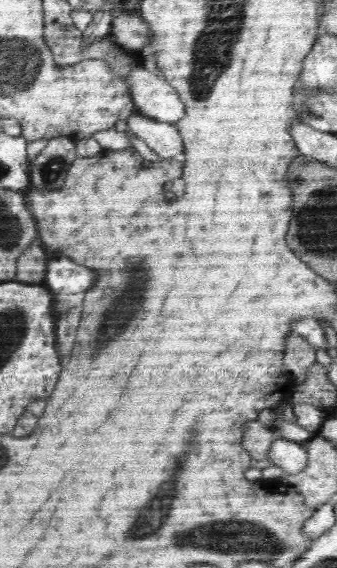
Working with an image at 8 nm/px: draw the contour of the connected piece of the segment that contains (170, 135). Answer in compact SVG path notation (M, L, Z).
M135 112L135 115L127 119L126 133L145 142L162 159L173 159L174 156L180 159L183 156L183 139L173 123L155 121Z

